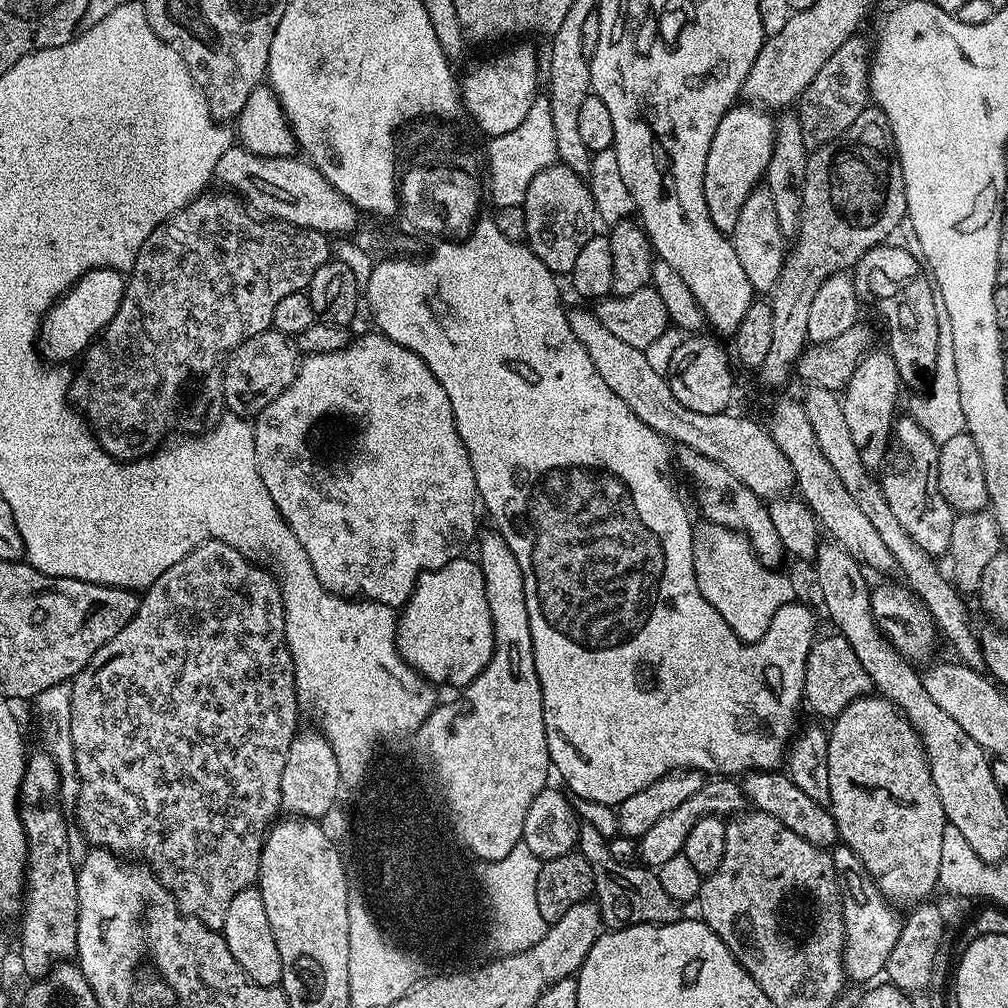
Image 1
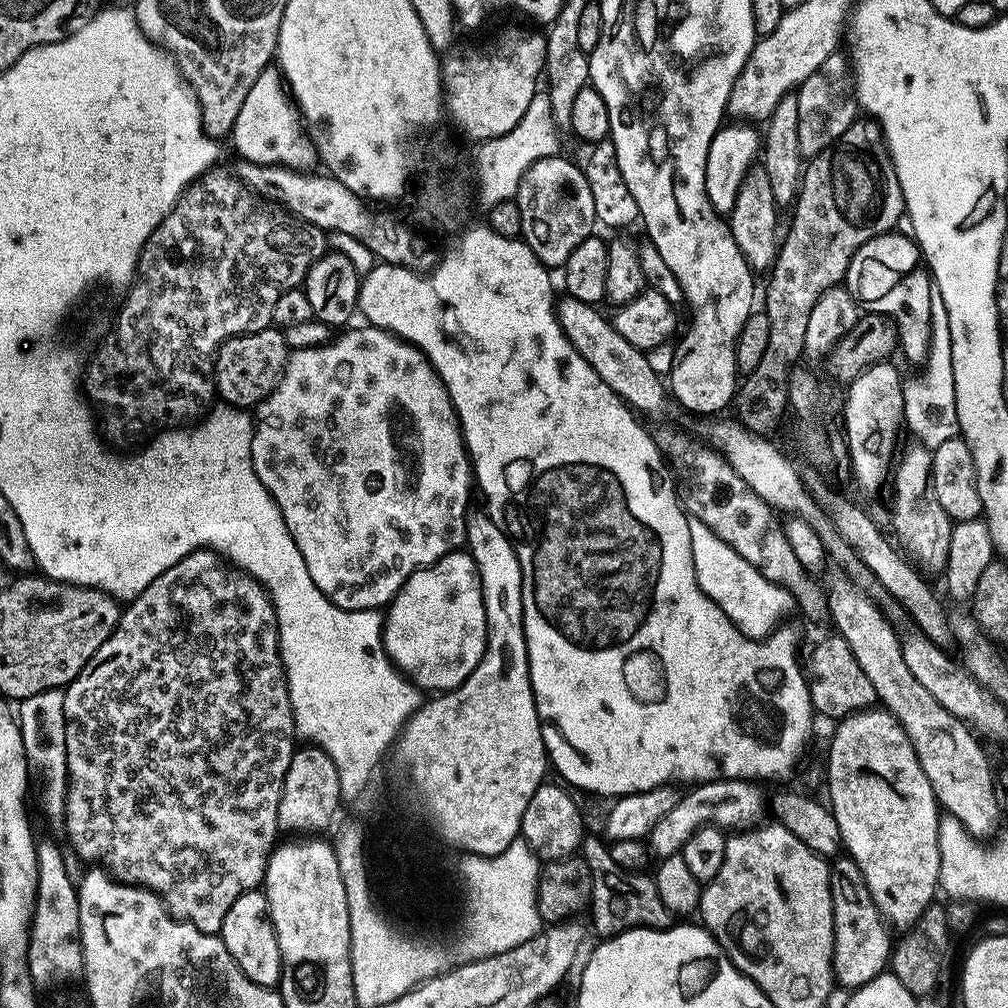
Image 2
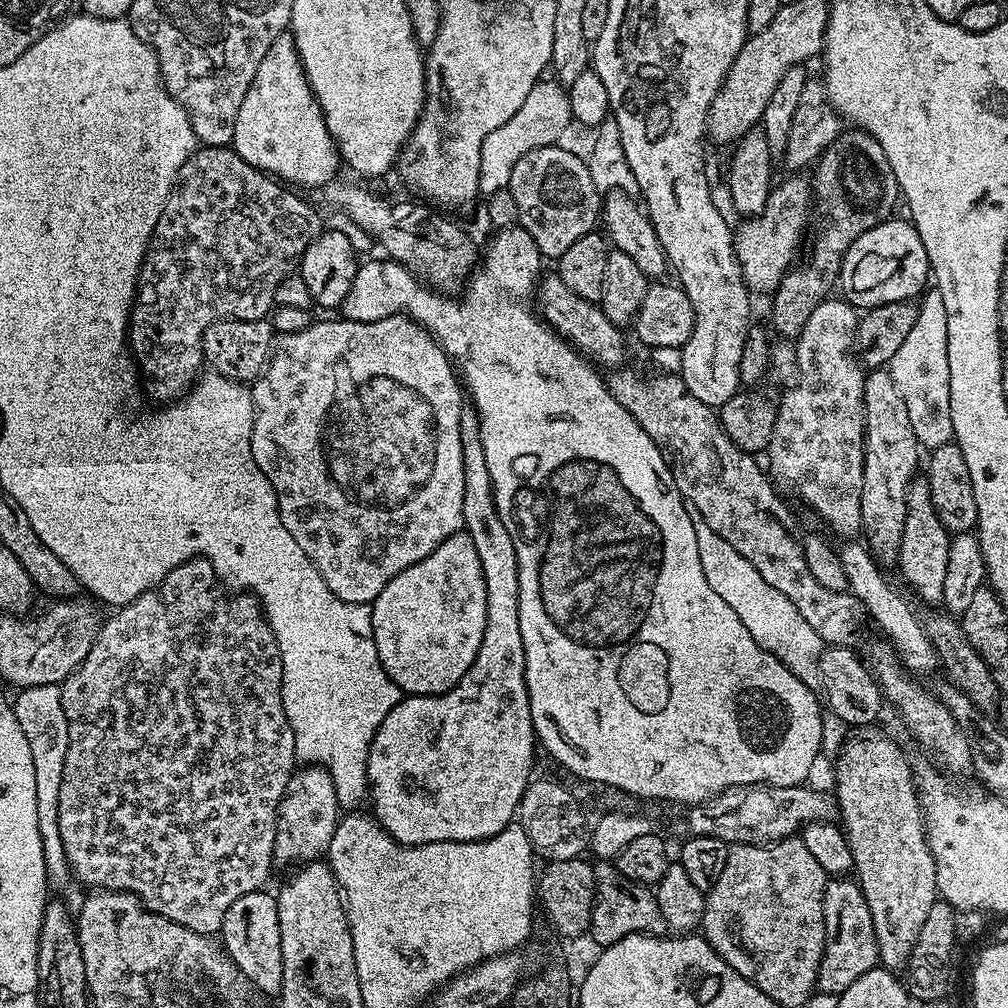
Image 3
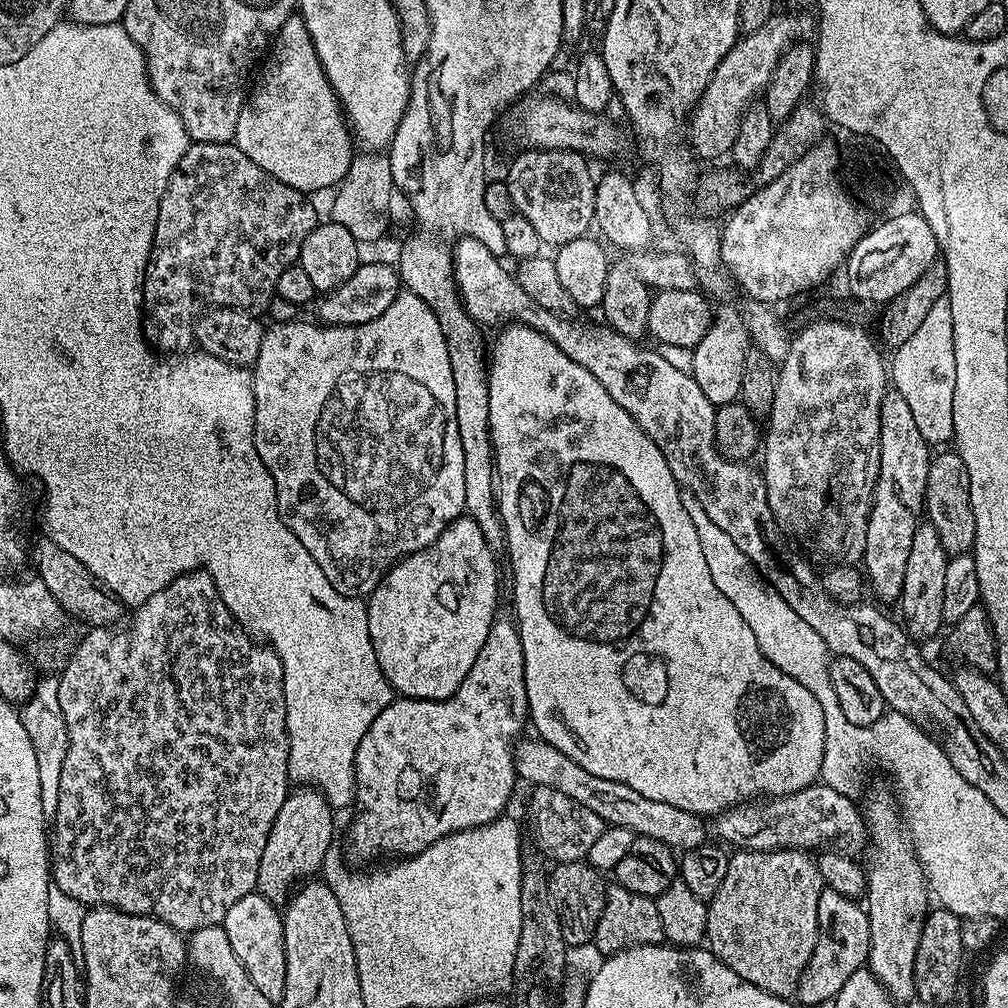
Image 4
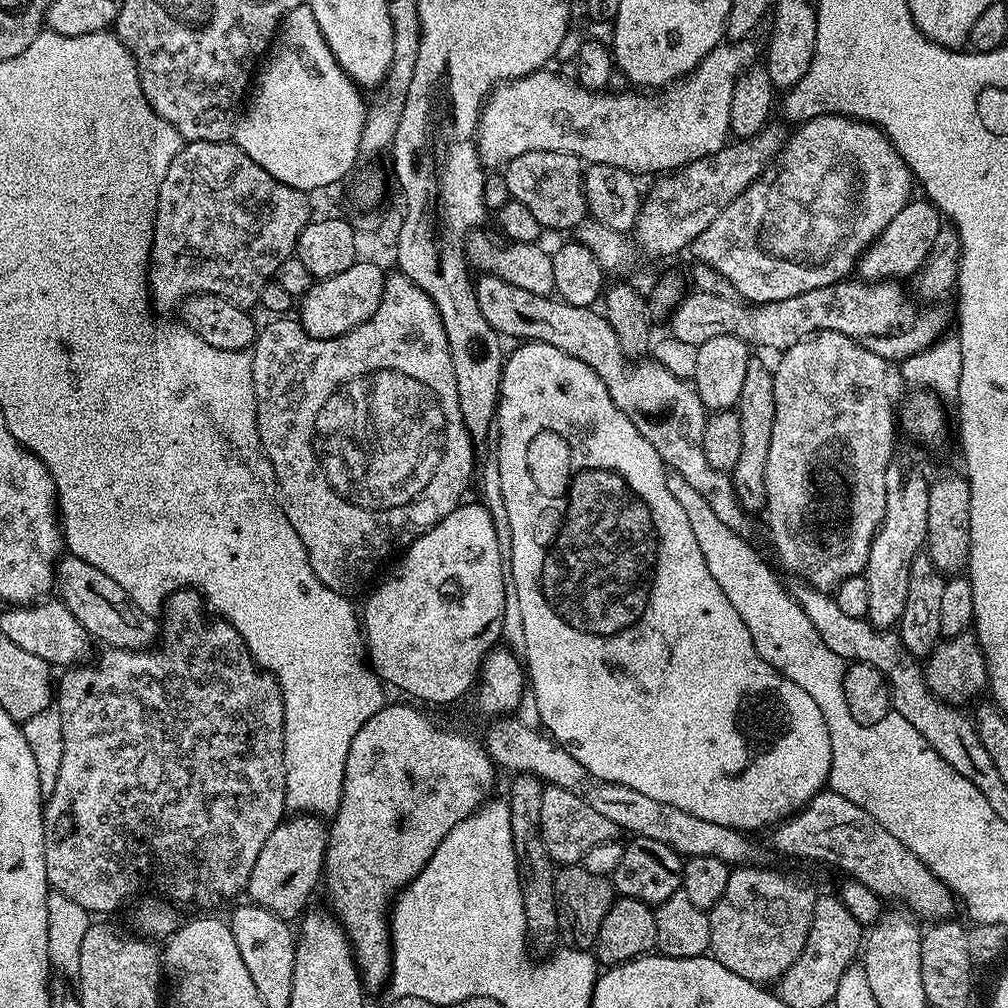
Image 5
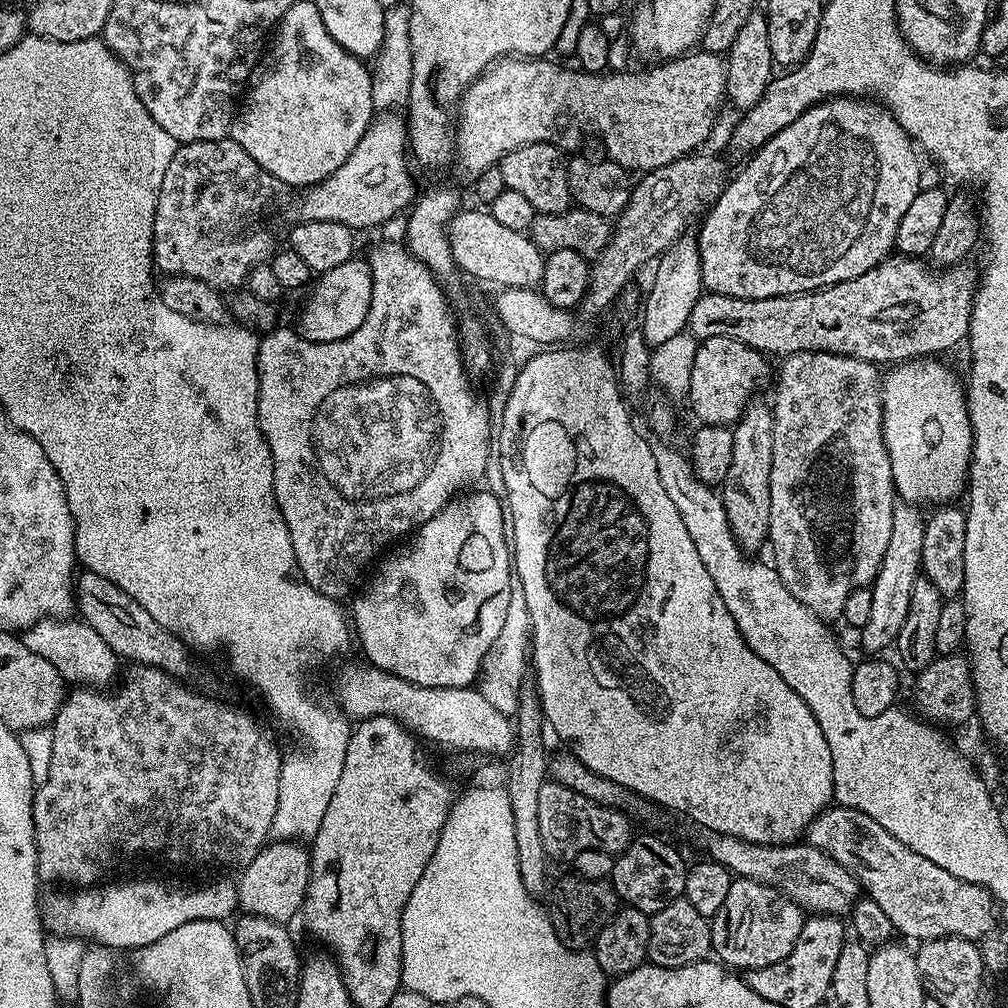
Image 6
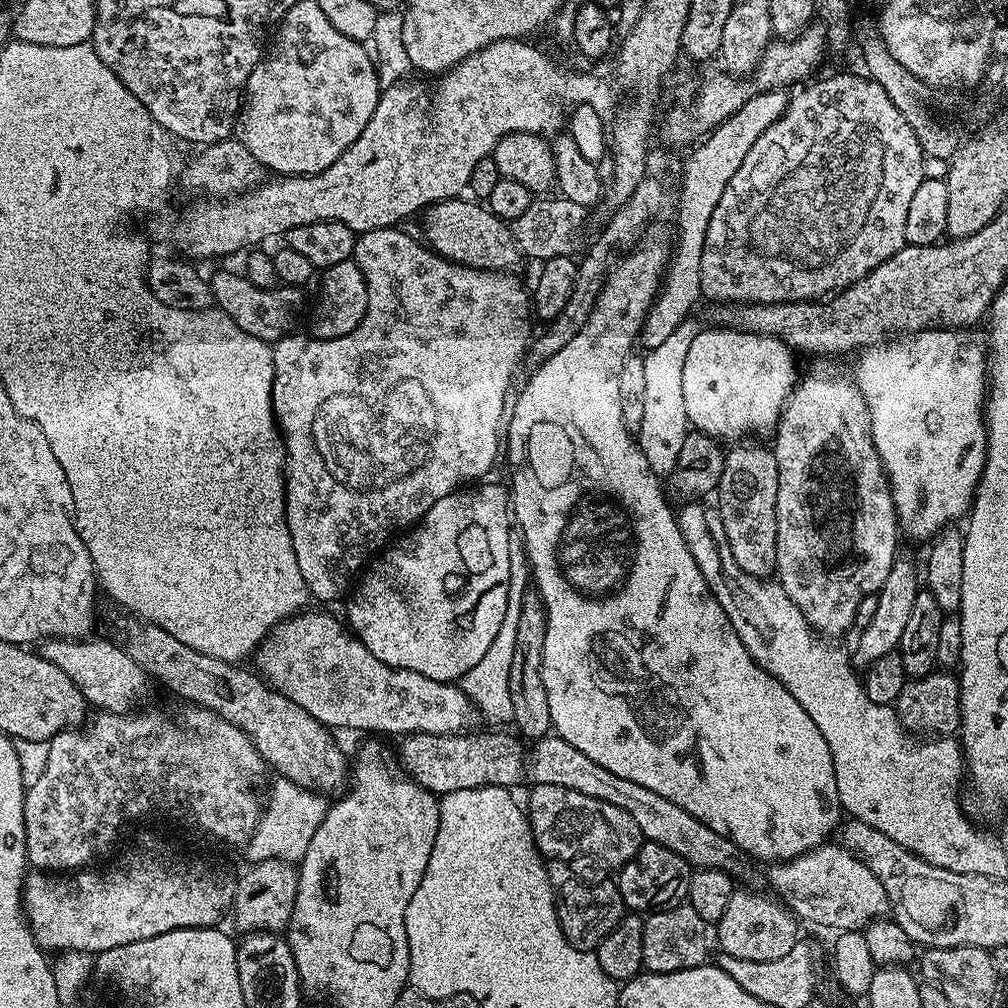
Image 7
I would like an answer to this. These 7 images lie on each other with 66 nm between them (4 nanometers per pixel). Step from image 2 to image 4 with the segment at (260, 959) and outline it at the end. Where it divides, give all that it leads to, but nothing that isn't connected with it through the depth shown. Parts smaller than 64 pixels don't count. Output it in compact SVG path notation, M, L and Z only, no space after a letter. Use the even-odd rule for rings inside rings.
M251 892L246 898L238 898L230 910L226 910L223 922L226 938L230 938L230 946L234 946L234 954L238 962L246 970L246 974L258 986L261 994L270 998L273 1006L279 1005L286 990L286 950L284 949L284 917L277 905L271 904L259 892Z

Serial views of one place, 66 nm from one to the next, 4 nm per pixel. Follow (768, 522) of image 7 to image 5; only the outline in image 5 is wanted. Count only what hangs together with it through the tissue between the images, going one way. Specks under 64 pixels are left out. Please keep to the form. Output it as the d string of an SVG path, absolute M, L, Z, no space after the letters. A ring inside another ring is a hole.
M756 358L749 359L746 378L742 378L742 394L734 410L742 422L742 450L738 462L730 473L734 494L749 514L764 508L766 498L766 454L770 454L770 430L774 430L774 378L773 369Z

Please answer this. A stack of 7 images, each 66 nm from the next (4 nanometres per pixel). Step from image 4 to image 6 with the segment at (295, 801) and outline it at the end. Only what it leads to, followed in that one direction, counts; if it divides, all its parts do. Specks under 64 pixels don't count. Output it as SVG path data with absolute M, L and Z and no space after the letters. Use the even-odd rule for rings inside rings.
M276 840L265 843L260 853L250 863L244 865L239 873L236 893L240 899L239 907L247 915L261 916L285 926L301 915L310 882L312 857L303 843L294 840Z

